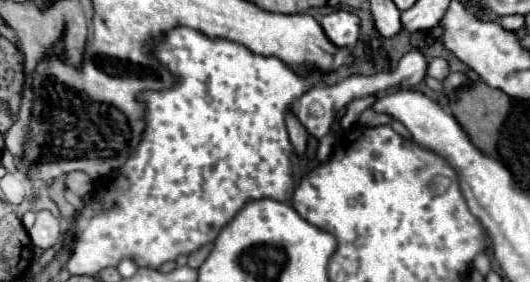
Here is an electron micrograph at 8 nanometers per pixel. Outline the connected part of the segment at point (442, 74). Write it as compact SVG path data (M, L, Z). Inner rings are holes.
M437 57L437 59L431 59L431 61L429 61L427 75L443 81L443 79L449 75L449 65L447 65L447 61L445 61L445 59L439 59L439 57Z

